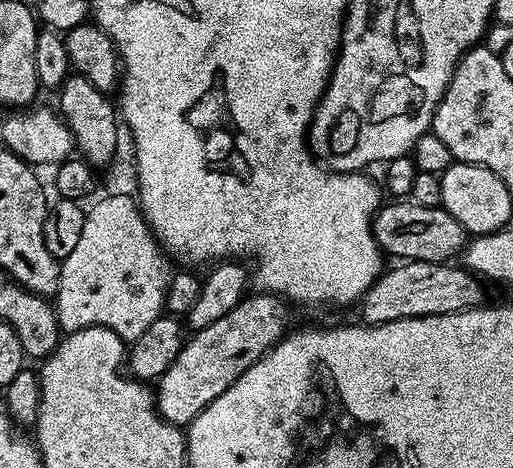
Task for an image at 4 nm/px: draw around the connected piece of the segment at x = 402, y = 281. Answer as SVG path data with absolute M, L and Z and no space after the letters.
M409 260L394 265L398 266L379 274L360 299L361 321L365 325L379 326L385 322L399 322L402 318L427 318L433 314L459 314L487 301L483 279L461 265Z

